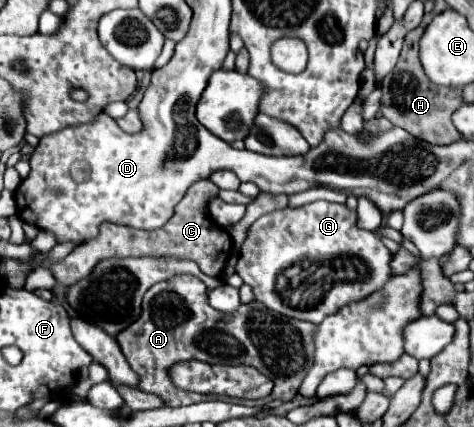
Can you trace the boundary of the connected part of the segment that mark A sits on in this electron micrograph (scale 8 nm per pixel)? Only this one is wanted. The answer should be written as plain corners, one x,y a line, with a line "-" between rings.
175,276
171,280
151,286
143,298
141,316
117,334
119,346
139,376
139,390
159,396
165,406
189,406
203,400
219,400
215,394
191,394
175,388
167,376
167,368
183,360
223,362
223,364
249,364
269,376
275,386
263,400
241,400
247,406
263,406
271,400
289,402
295,398
307,370
315,362
315,324
303,320
283,318
259,302
251,302
249,318
243,326
235,328
235,316
223,316
207,302
207,286
195,276

